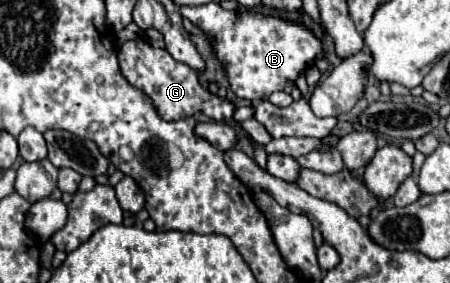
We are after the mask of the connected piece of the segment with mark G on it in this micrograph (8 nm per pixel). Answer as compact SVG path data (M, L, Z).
M145 37L123 43L123 47L119 49L119 69L135 89L151 97L157 115L165 121L179 121L185 117L193 117L195 113L203 113L213 121L233 119L235 105L231 101L219 99L211 91L203 89L197 73L191 67L175 61L165 49L155 49Z

